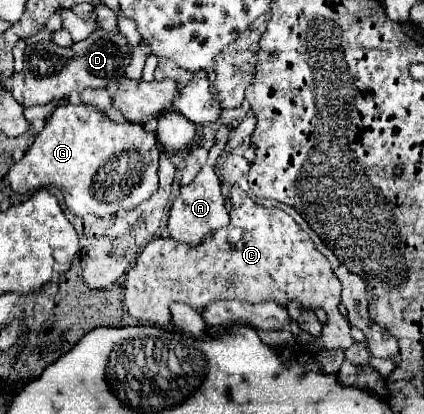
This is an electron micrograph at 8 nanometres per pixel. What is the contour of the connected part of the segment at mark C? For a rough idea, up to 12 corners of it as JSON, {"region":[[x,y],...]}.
{"region":[[232,186],[200,246],[154,238],[126,276],[132,318],[170,302],[298,302],[354,344],[340,282],[280,208]]}

